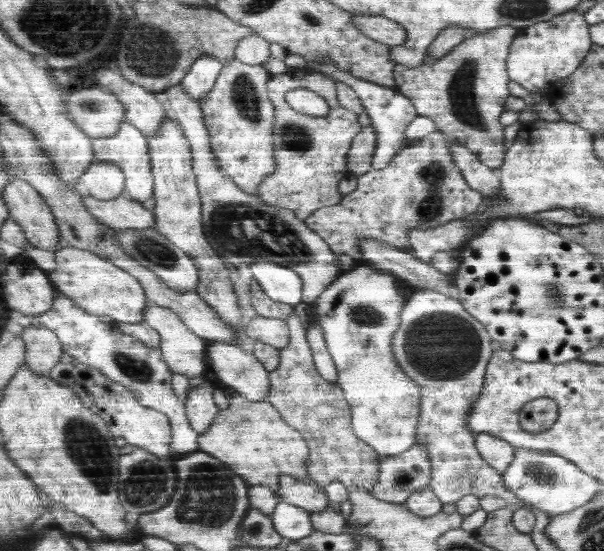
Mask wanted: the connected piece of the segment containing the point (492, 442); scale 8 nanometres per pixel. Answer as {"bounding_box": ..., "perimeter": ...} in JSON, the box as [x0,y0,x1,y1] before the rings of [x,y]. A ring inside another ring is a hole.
{"bounding_box":[475,433,515,474],"perimeter":[[[476,433],[475,445],[483,459],[502,474],[515,458],[515,447],[491,433]]]}

